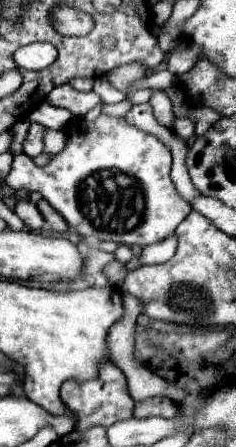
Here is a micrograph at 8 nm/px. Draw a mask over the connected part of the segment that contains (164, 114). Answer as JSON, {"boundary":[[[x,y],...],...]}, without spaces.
{"boundary":[[[154,90],[152,98],[150,98],[150,104],[154,108],[154,116],[156,120],[162,124],[162,126],[170,126],[172,120],[174,120],[174,114],[172,114],[172,102],[168,98],[168,94],[164,90]]]}

